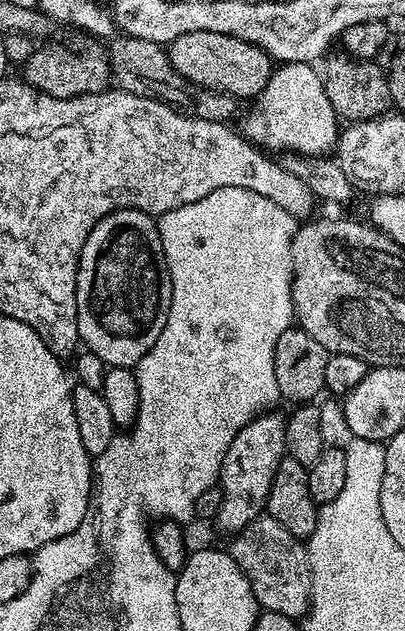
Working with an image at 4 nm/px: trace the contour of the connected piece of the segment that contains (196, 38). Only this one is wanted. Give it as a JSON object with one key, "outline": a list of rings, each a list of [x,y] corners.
{"outline":[[[188,32],[188,36],[180,36],[180,40],[170,43],[168,53],[170,63],[197,86],[223,90],[239,100],[256,99],[276,69],[270,55],[256,44],[220,32]]]}

